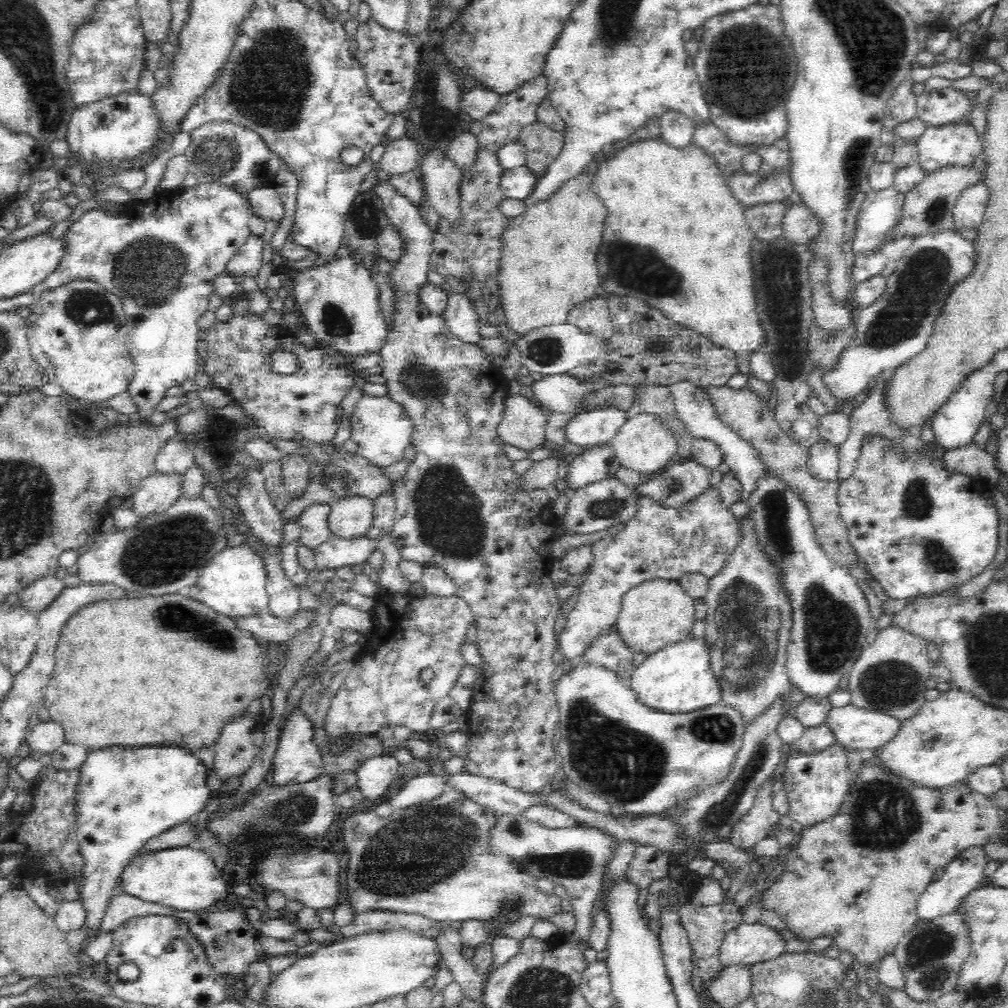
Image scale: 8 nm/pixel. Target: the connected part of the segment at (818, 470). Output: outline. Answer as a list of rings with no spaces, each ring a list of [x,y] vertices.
[[[820,438],[820,442],[808,449],[807,467],[816,480],[836,480],[839,467],[837,448]]]

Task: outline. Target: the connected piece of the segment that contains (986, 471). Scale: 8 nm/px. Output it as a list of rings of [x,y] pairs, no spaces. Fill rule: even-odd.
[[[970,442],[968,446],[947,450],[943,461],[944,467],[949,471],[977,477],[980,481],[990,484],[998,485],[1000,482],[1000,474],[994,464],[994,459],[986,449],[980,449],[974,442]]]

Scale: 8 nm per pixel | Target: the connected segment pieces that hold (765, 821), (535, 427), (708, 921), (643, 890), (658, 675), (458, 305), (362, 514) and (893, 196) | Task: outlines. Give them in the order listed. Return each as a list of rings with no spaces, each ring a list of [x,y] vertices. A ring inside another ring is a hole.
[[[778,775],[770,778],[760,789],[752,808],[732,828],[729,842],[740,850],[753,847],[756,843],[768,838],[778,824],[781,814],[776,812],[771,799],[771,789]]]
[[[518,393],[509,395],[504,418],[498,424],[498,434],[504,442],[529,452],[540,448],[545,441],[547,412],[534,403],[531,397]]]
[[[686,896],[678,910],[683,928],[686,929],[689,938],[689,945],[692,948],[691,969],[693,975],[700,977],[706,983],[710,982],[722,968],[720,946],[722,946],[725,934],[743,922],[740,908],[732,900],[722,900],[721,904],[712,906],[694,906]]]
[[[640,846],[634,850],[634,856],[628,864],[623,880],[637,890],[638,908],[644,908],[648,902],[648,890],[654,880],[662,880],[666,875],[667,854],[664,849],[654,846]]]
[[[686,638],[648,656],[632,672],[630,688],[647,708],[667,714],[687,714],[721,702],[722,689],[711,670],[711,655],[704,638]]]
[[[450,294],[448,309],[444,312],[444,320],[449,331],[465,343],[478,344],[480,336],[480,323],[474,305],[468,298],[460,294]]]
[[[356,494],[331,504],[328,526],[332,535],[344,538],[359,537],[372,527],[373,518],[373,500]]]
[[[891,187],[870,192],[866,196],[866,200],[860,205],[858,216],[856,216],[856,232],[851,244],[853,267],[850,270],[849,286],[858,286],[861,282],[880,275],[888,262],[899,259],[914,242],[914,237],[903,237],[902,235],[899,235],[895,240],[885,240],[890,231],[899,226],[904,202],[904,194]]]

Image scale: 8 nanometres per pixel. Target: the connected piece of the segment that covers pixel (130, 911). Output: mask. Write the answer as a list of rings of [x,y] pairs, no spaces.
[[[128,893],[113,896],[107,906],[104,916],[101,918],[100,928],[96,931],[96,936],[116,931],[127,920],[137,916],[146,915],[170,915],[176,910],[167,906],[160,906],[150,902],[144,902],[141,898],[130,896]]]

